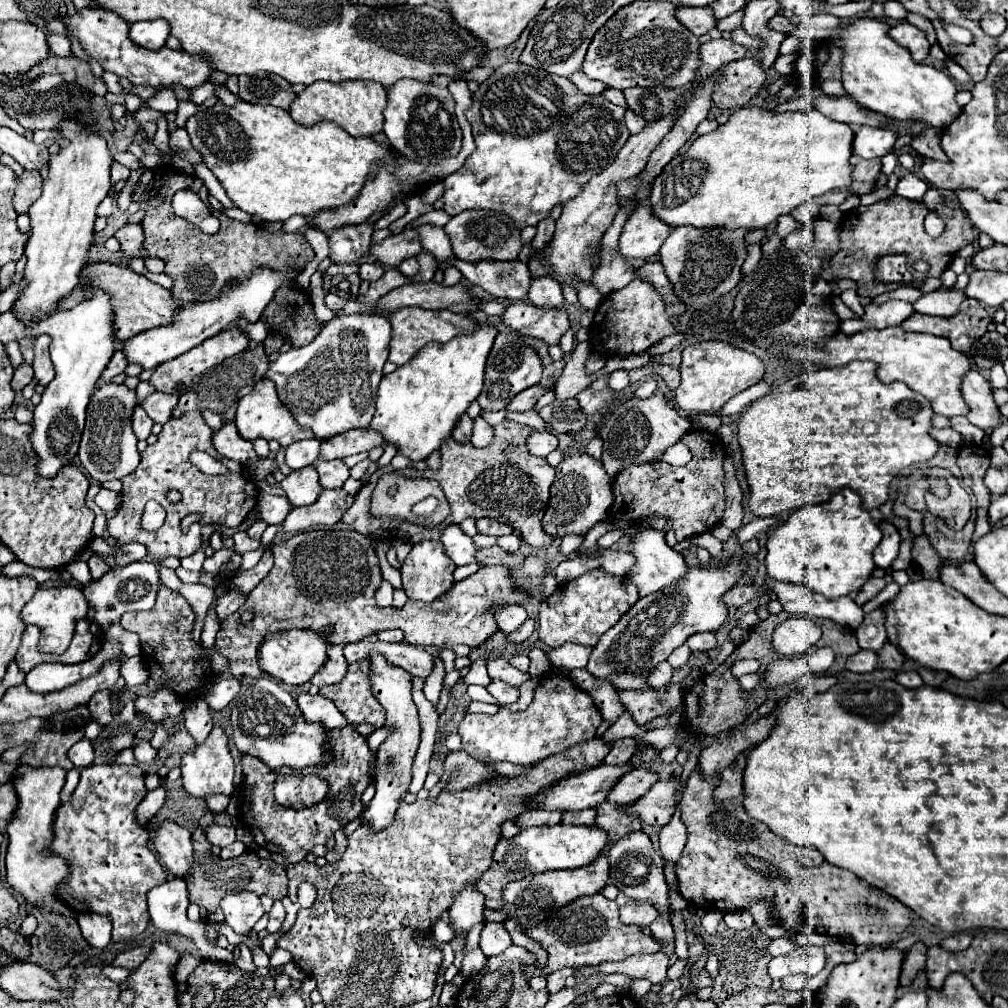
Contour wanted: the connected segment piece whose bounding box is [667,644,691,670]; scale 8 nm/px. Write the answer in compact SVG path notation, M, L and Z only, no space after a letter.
M683 644L677 650L673 650L673 654L667 658L667 662L673 666L673 670L683 668L683 664L687 664L687 660L689 660L689 654L691 654L691 650Z

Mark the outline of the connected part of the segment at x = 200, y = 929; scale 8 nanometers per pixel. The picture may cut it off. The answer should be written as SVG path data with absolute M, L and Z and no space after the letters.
M171 878L167 880L165 884L153 888L149 894L147 894L147 902L149 902L149 914L151 914L151 922L159 928L159 930L165 930L165 932L173 932L173 934L181 934L181 936L187 936L191 938L201 956L205 960L213 960L213 962L233 962L233 954L225 948L217 948L213 944L207 942L205 938L205 924L203 922L191 922L187 918L187 906L189 906L189 892L187 892L187 884L185 880L181 878Z

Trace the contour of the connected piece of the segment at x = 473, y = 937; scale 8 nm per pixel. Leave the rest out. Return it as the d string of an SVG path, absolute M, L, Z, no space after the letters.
M484 921L478 923L473 926L467 936L467 946L465 946L465 954L471 950L471 948L475 948L477 944L479 944L480 934L484 927Z

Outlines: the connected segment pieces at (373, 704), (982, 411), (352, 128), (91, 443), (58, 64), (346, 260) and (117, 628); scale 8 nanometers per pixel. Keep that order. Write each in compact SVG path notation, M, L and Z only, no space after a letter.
M369 660L349 664L347 676L339 684L323 686L319 694L333 700L351 724L371 724L381 728L385 722L385 710L371 694Z
M971 369L962 379L961 394L969 404L967 420L979 428L997 428L1001 424L999 408L991 394L991 384L977 370Z
M343 80L339 84L333 82L313 82L307 86L291 104L289 114L297 124L313 126L323 120L331 120L339 124L353 138L373 136L383 130L383 108L387 106L387 92L381 84L371 80Z
M103 384L93 392L87 408L87 424L79 446L79 462L85 468L85 474L95 482L107 482L113 478L123 478L139 466L137 438L131 430L133 408L137 406L135 390L129 390L125 384Z
M49 54L45 60L35 64L33 68L29 68L29 72L23 72L19 78L27 80L33 76L43 76L45 72L61 72L61 76L65 76L65 80L77 80L77 84L81 84L87 92L91 92L95 96L107 94L107 86L103 82L103 78L93 76L89 62L81 60L73 54L71 56Z
M373 222L341 226L329 236L329 260L335 264L355 264L367 254L373 236Z
M141 560L141 562L131 562L127 566L115 566L111 572L107 572L99 580L91 580L89 584L83 586L83 596L89 604L89 608L95 610L93 622L101 626L105 632L105 637L115 638L122 645L122 652L128 658L141 654L141 643L137 634L121 628L121 616L125 612L139 612L139 610L149 610L155 604L155 596L159 590L159 570L153 562Z

